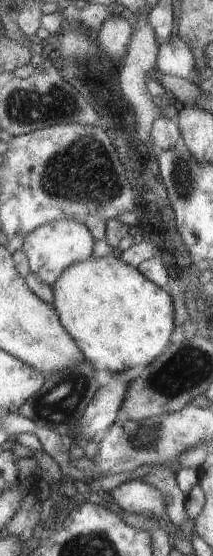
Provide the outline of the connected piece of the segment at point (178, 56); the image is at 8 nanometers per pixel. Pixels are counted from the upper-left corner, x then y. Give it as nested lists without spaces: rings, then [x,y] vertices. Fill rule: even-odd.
[[[171,35],[169,41],[160,46],[156,69],[197,82],[197,65],[195,57],[179,35]]]

